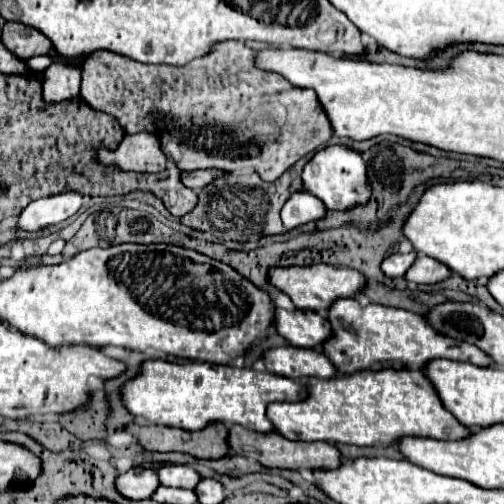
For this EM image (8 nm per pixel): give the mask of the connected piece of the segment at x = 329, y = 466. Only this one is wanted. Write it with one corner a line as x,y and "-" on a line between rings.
233,426
229,434
229,446
235,454
253,456
265,468
281,468
281,470
335,470
341,464
341,452
329,442
293,442
283,438
279,432
253,432
243,426

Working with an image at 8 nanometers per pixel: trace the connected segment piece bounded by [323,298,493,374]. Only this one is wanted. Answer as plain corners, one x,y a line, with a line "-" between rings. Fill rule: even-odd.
337,300
329,308
329,322
333,336
325,342
323,352
335,364
339,374
355,374
361,370
423,370
429,360
447,358
459,362
471,362
475,366
493,366
493,360
477,350
471,342
457,342
429,328
421,314
409,310
387,308
381,304
361,306
357,300

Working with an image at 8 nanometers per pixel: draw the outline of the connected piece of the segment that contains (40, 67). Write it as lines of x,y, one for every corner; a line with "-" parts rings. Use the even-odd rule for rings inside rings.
35,56
35,58
29,58
29,60
25,60
27,62
27,66
29,68
33,68
33,70
37,70
37,72
43,72
43,70
47,70
51,64
53,64
53,60
51,60
51,56

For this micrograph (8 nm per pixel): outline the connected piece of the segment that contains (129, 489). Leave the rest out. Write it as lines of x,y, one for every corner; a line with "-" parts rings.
137,466
117,476
115,486
117,486
117,492
121,492
129,500
143,500
143,498
149,498
149,494
157,490
159,482
157,482
155,470

